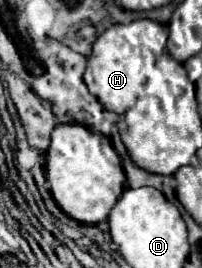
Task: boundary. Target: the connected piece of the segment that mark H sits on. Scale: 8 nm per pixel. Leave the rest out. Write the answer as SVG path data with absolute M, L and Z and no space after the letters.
M137 19L127 25L111 25L105 33L97 37L93 43L93 53L87 59L84 82L91 95L99 99L99 103L113 113L125 113L135 105L139 89L153 75L148 75L149 65L154 65L157 57L163 53L167 41L165 25L151 19Z

